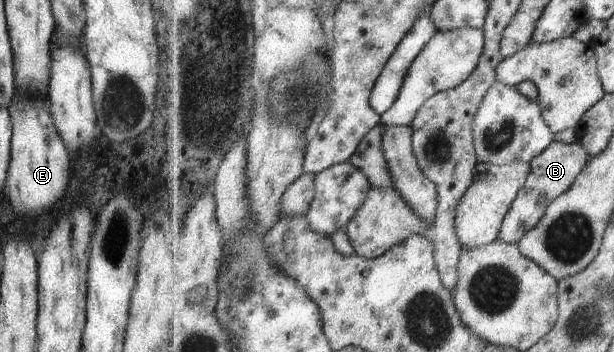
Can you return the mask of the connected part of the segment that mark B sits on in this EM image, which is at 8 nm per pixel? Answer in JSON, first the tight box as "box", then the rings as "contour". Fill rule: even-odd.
{"box":[499,142,590,245],"contour":[[[553,142],[540,157],[536,157],[531,162],[531,171],[526,184],[506,215],[506,220],[500,229],[499,240],[518,245],[520,239],[528,231],[532,231],[532,229],[536,229],[536,225],[540,225],[540,221],[544,219],[552,201],[556,201],[558,197],[568,193],[568,189],[572,189],[572,185],[575,185],[580,173],[586,169],[588,161],[590,161],[590,155],[584,145],[579,142],[572,144]]]}

